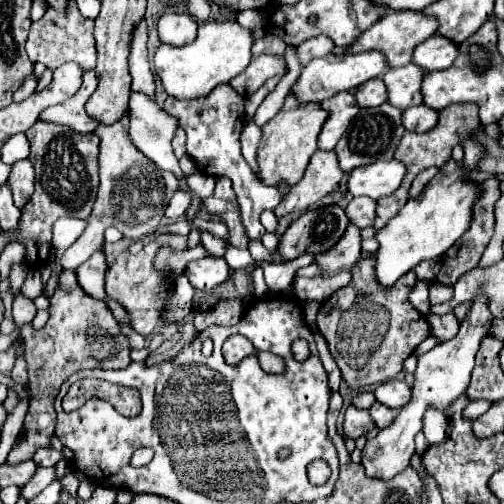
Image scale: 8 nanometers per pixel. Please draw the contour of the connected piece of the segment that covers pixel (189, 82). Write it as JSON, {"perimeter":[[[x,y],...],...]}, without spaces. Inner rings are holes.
{"perimeter":[[[238,21],[202,23],[198,27],[198,37],[190,45],[160,45],[154,55],[154,67],[168,95],[178,99],[196,99],[208,95],[214,87],[230,83],[236,75],[244,73],[252,61],[252,43],[252,29],[242,27]]]}

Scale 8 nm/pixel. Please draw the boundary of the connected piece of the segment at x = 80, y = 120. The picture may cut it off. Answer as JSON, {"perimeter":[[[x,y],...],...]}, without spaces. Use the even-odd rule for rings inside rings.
{"perimeter":[[[84,71],[82,75],[82,85],[70,99],[68,105],[64,103],[64,115],[46,115],[46,123],[54,123],[54,125],[68,125],[72,131],[80,133],[80,135],[88,135],[94,133],[94,129],[98,127],[98,121],[94,117],[88,115],[86,111],[86,101],[90,99],[90,95],[96,89],[96,73],[94,71]]]}

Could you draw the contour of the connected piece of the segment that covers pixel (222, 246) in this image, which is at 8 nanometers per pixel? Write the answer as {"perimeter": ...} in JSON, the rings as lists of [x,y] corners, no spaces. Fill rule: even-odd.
{"perimeter":[[[202,233],[202,245],[214,257],[224,257],[226,255],[226,249],[228,249],[228,245],[226,245],[224,239],[218,239],[218,237],[210,235],[210,233]]]}

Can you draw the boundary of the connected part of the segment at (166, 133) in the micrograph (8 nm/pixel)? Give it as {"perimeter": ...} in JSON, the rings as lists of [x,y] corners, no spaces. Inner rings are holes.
{"perimeter":[[[130,93],[130,135],[132,143],[152,159],[160,169],[170,169],[178,179],[184,177],[178,159],[172,153],[172,135],[176,119],[168,117],[154,99],[142,93]]]}

